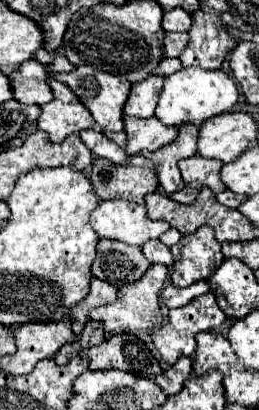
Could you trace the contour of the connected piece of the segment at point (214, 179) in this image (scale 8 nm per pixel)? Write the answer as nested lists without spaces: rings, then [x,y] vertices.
[[[196,154],[192,158],[180,160],[178,168],[184,176],[186,186],[180,192],[172,194],[170,198],[180,204],[192,204],[204,186],[208,186],[214,194],[226,190],[224,182],[220,180],[220,168],[222,168],[220,160],[208,160]]]

